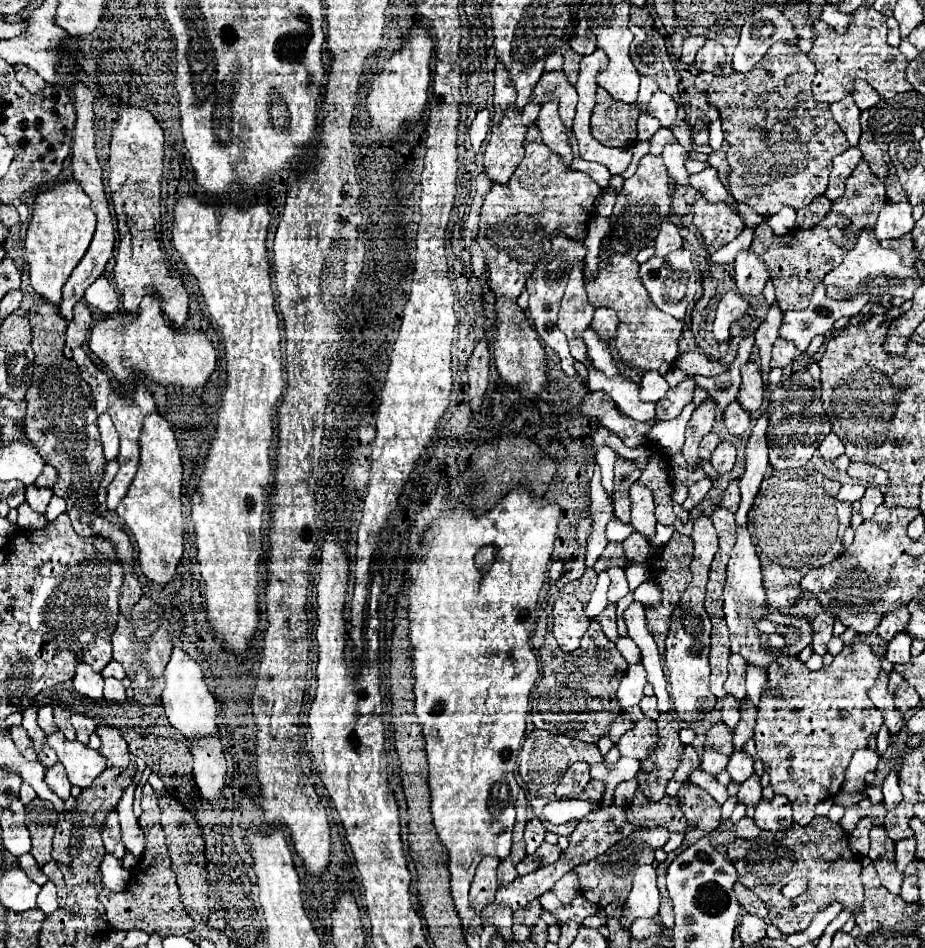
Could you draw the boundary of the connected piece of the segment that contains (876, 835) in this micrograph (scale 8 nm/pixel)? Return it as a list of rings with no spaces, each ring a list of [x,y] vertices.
[[[873,826],[871,828],[871,850],[869,850],[869,858],[873,860],[877,872],[879,872],[879,878],[881,878],[881,884],[893,892],[893,894],[899,894],[899,888],[901,888],[901,882],[903,882],[903,874],[897,872],[897,866],[895,866],[895,840],[891,840],[885,832],[883,826]]]

